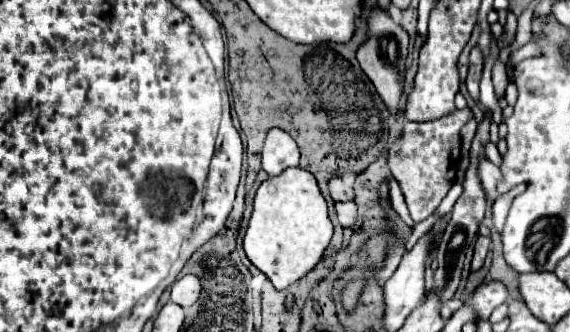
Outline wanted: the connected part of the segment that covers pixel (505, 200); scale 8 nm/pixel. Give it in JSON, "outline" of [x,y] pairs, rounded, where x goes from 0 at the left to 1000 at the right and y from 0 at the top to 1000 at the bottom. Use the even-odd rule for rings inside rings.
{"outline":[[[921,554],[900,566],[896,578],[875,590],[875,596],[868,602],[868,614],[865,614],[865,675],[868,675],[868,687],[872,687],[875,705],[882,699],[882,675],[886,675],[886,657],[889,657],[889,645],[893,645],[893,620],[896,620],[900,596],[911,590],[914,578],[921,578]]]}

